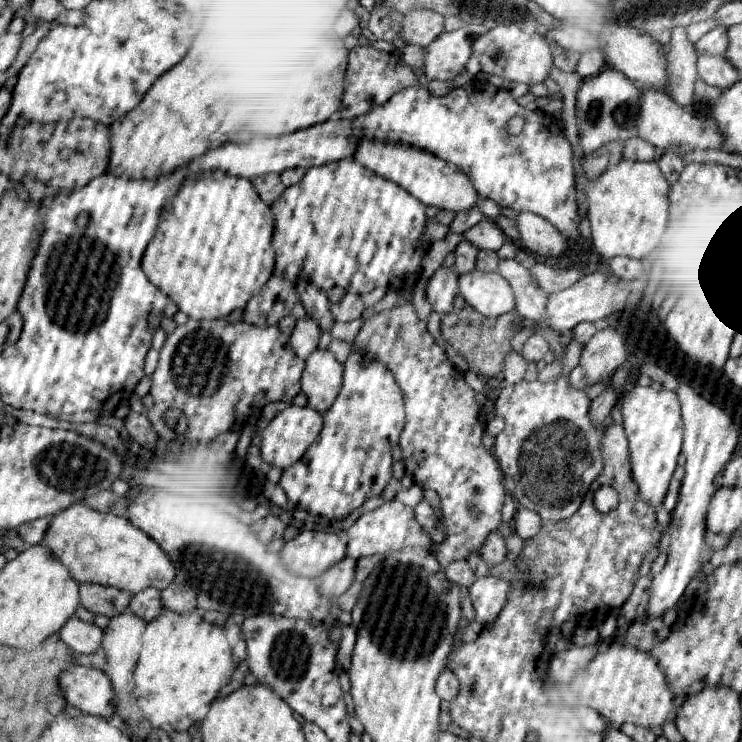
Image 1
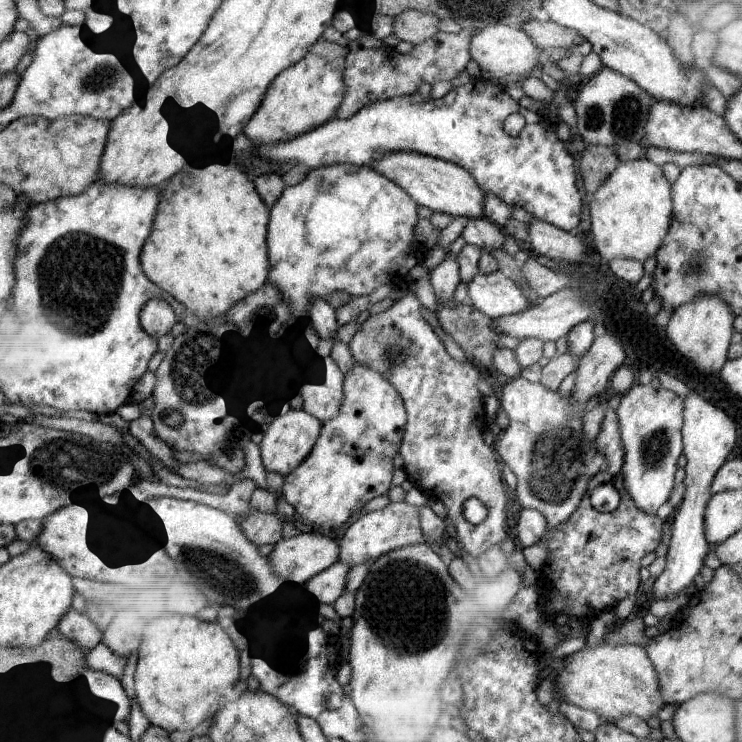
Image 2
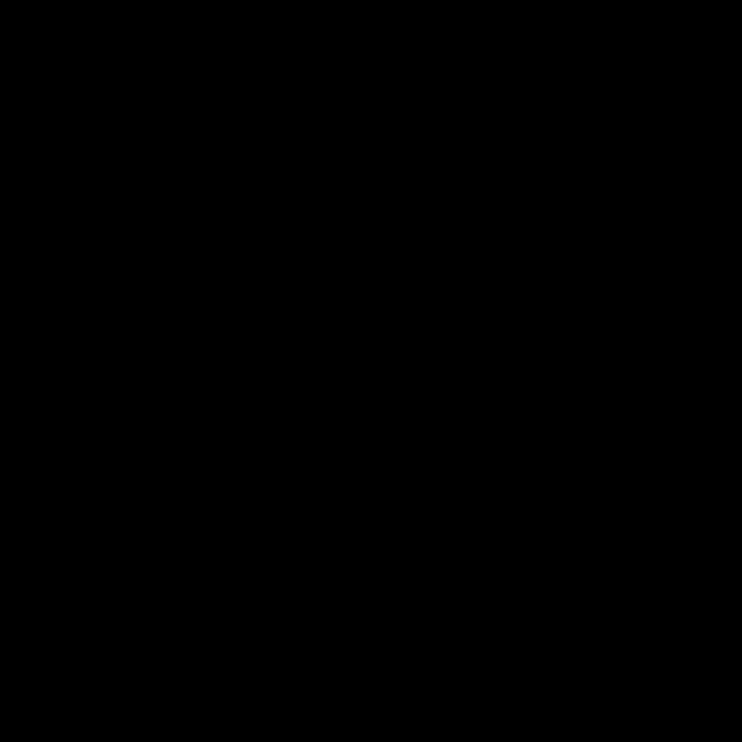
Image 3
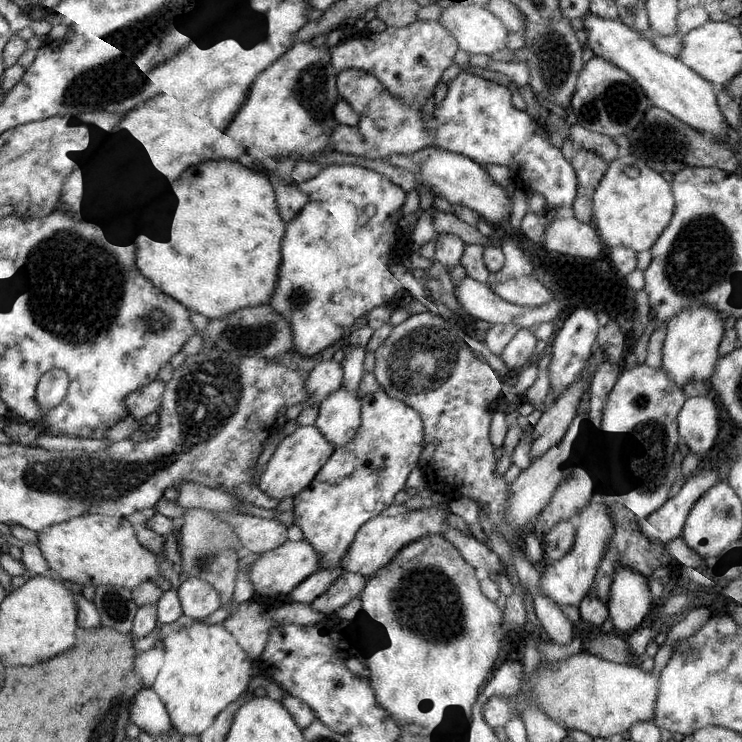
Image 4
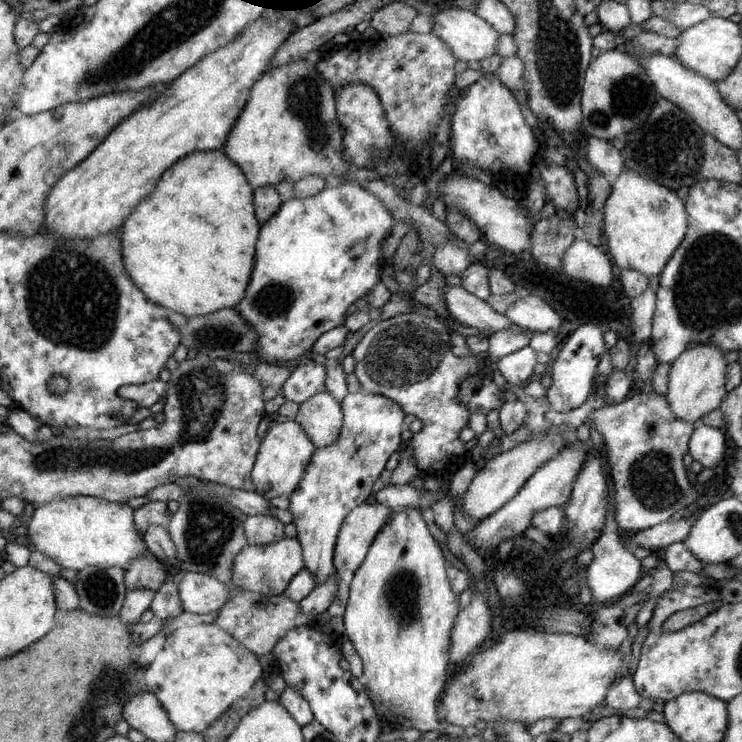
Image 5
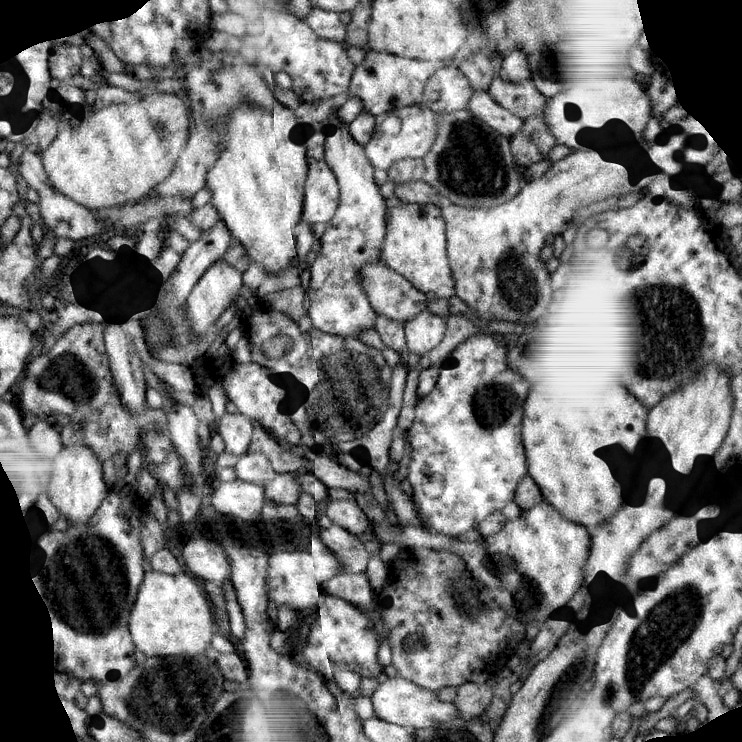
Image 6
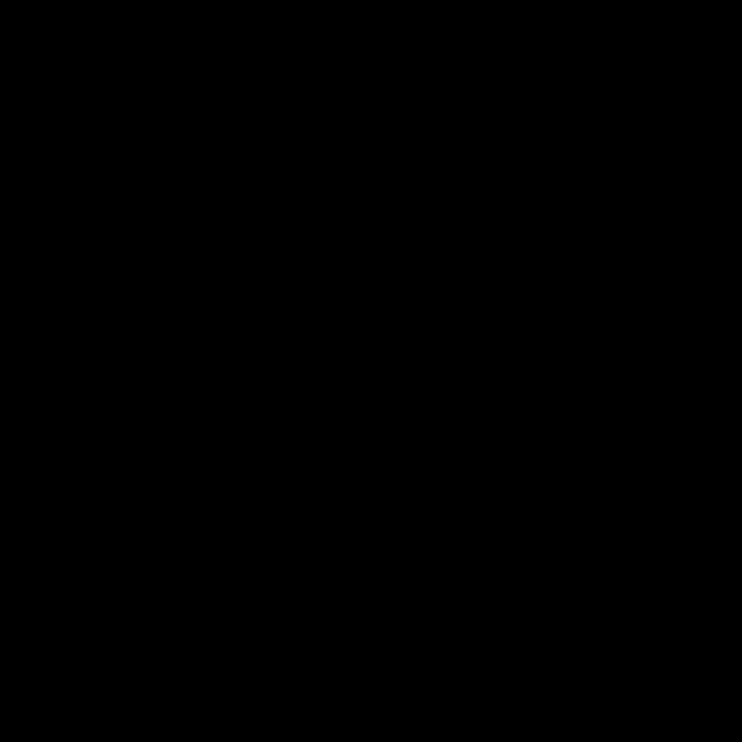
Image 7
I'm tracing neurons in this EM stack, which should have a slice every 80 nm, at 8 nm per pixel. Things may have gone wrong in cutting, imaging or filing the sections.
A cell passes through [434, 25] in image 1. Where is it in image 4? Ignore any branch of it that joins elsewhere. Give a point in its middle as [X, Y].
[399, 12]

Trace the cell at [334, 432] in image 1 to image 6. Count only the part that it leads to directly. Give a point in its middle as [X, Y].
[354, 234]

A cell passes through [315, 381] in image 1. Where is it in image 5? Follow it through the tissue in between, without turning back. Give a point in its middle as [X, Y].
[322, 415]

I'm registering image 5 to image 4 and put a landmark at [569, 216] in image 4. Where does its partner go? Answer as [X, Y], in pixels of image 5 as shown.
[576, 234]

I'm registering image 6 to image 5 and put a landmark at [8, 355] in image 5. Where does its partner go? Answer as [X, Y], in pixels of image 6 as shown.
[711, 261]

